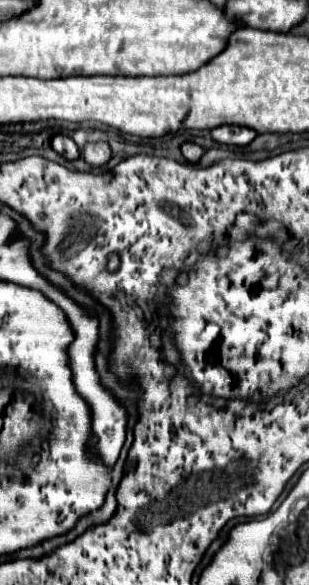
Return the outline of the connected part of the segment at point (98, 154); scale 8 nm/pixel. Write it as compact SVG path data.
M93 142L93 144L85 144L81 156L85 158L87 164L99 168L103 164L107 164L111 160L111 148L107 142Z

